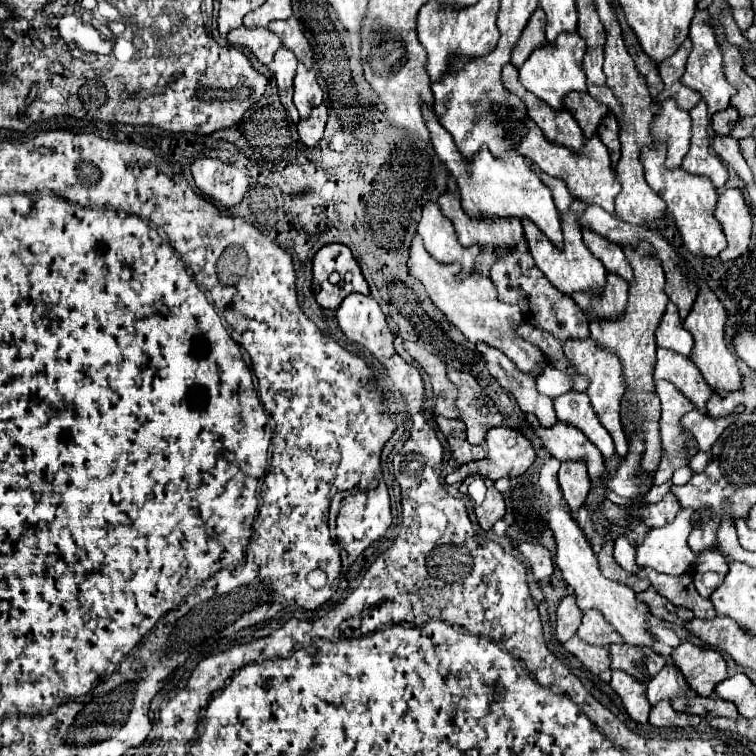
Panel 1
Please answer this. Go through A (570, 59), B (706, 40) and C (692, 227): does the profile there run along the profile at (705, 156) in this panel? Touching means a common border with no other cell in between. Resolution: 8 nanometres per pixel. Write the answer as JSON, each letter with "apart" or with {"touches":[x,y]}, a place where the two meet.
{"A":"apart","B":{"touches":[706,107]},"C":{"touches":[700,175]}}

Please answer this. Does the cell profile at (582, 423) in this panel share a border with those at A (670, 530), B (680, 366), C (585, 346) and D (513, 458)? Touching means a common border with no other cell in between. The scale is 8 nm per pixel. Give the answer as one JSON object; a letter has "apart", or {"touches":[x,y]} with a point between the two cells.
{"A":"apart","B":"apart","C":{"touches":[600,421]},"D":"apart"}

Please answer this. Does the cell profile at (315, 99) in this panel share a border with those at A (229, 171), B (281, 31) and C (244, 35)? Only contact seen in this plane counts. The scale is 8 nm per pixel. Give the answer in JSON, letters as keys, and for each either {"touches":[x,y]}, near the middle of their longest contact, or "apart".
{"A":"apart","B":{"touches":[304,65]},"C":"apart"}

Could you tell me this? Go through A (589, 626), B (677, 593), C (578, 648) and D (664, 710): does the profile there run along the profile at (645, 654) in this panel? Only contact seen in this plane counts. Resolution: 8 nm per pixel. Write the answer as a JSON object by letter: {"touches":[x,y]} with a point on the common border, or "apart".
{"A":{"touches":[615,643]},"B":"apart","C":{"touches":[609,658]},"D":"apart"}

